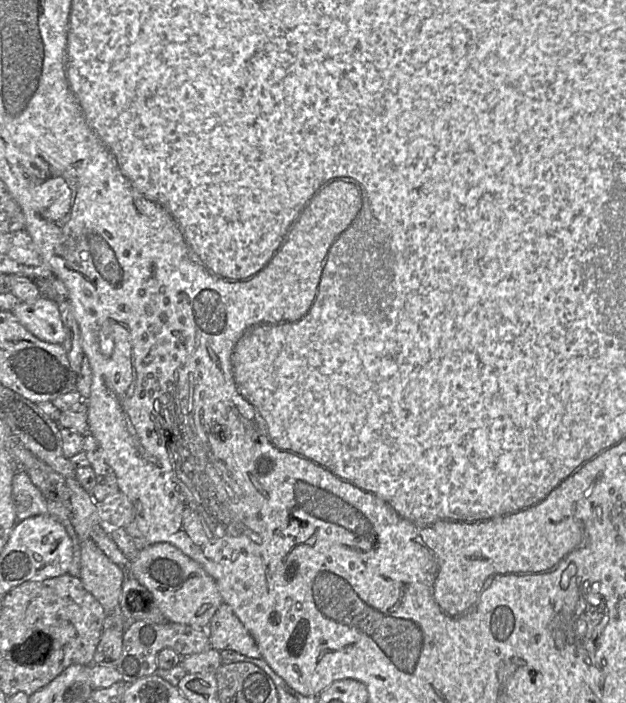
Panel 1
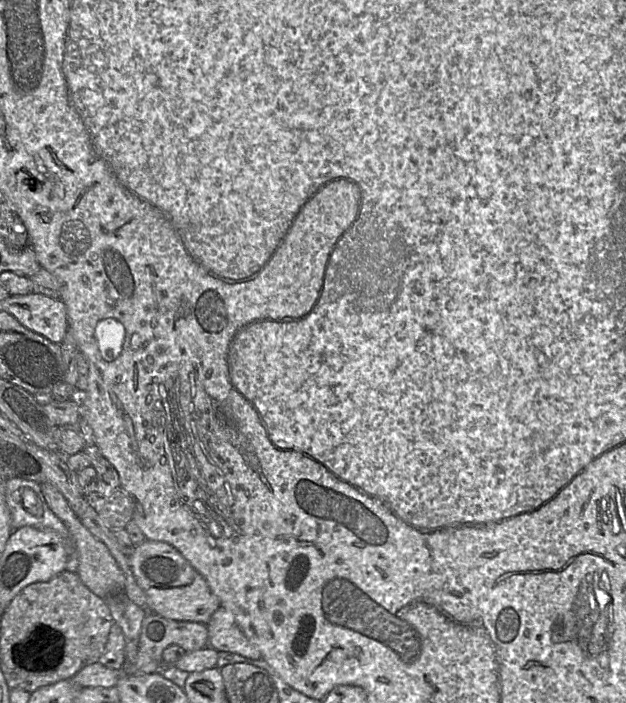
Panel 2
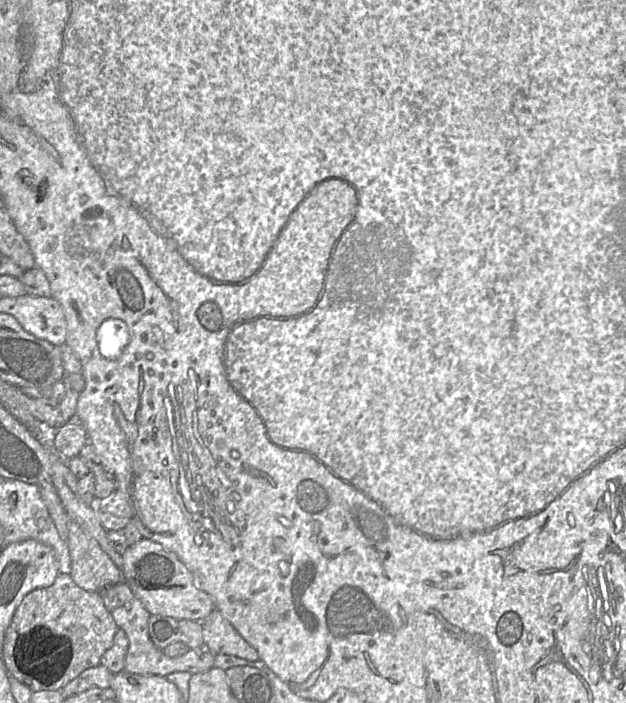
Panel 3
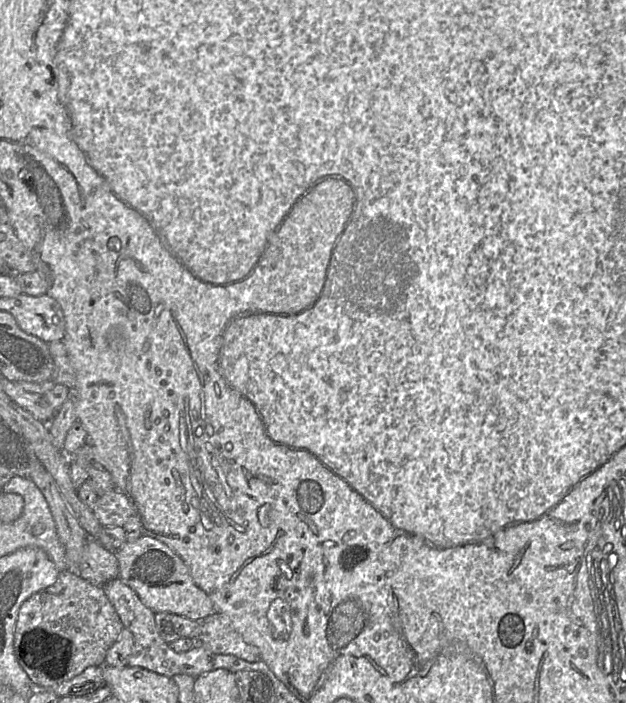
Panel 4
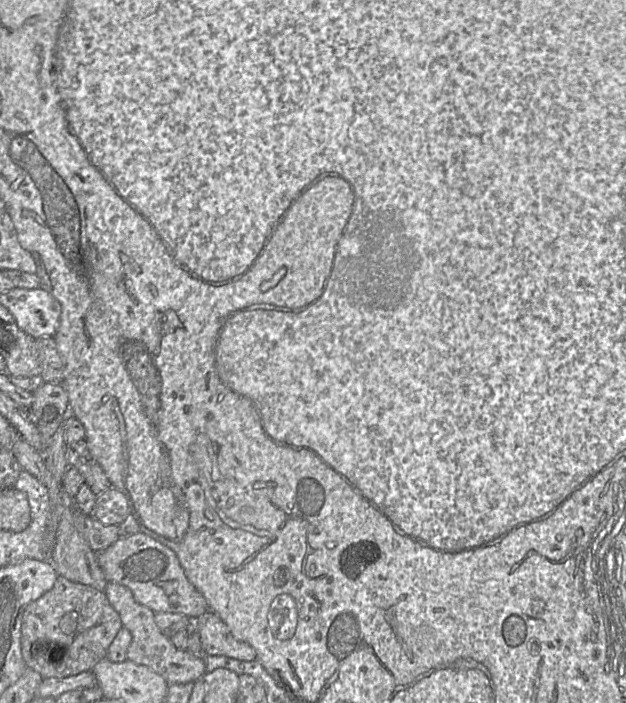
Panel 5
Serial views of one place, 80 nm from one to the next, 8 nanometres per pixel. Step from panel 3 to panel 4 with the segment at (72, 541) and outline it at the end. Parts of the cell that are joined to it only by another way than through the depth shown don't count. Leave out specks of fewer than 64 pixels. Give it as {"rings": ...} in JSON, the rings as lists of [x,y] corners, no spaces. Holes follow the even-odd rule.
{"rings":[[[88,538],[81,563],[80,577],[93,585],[103,586],[118,578],[119,566],[115,551],[105,549],[96,540]]]}

